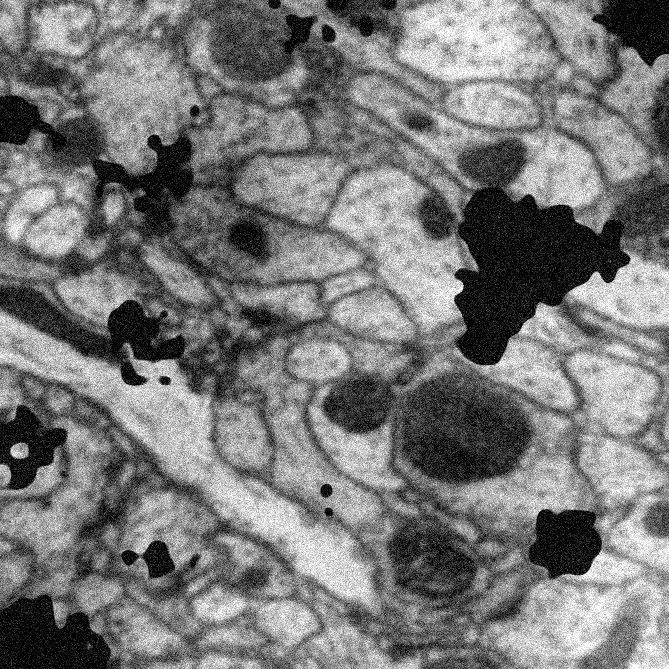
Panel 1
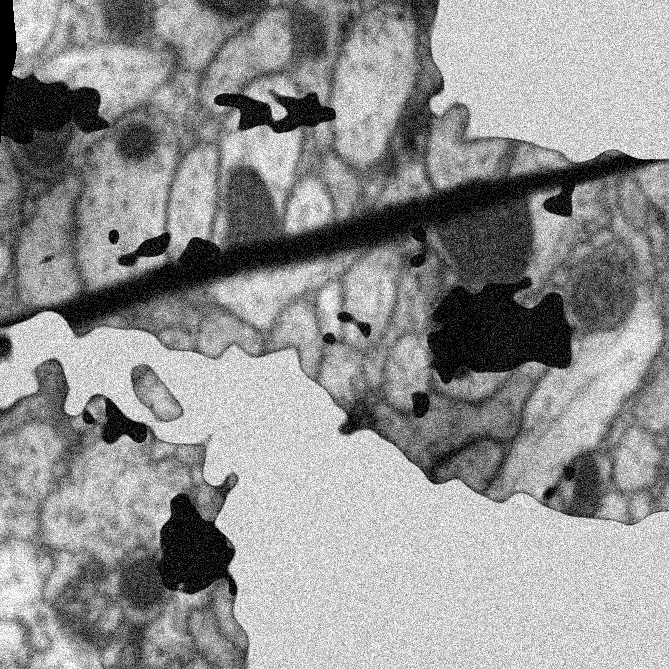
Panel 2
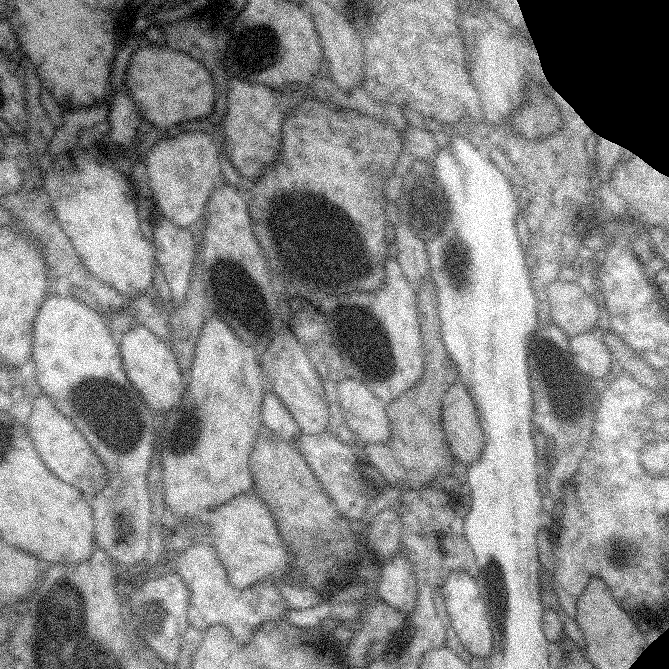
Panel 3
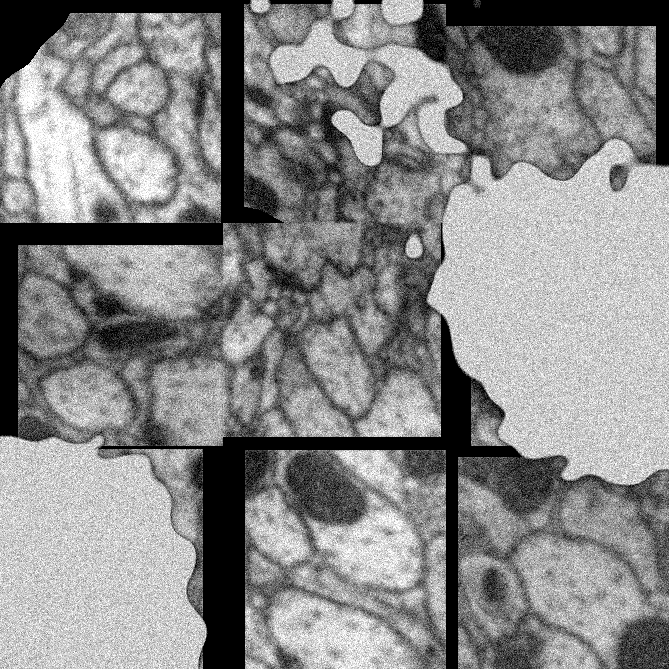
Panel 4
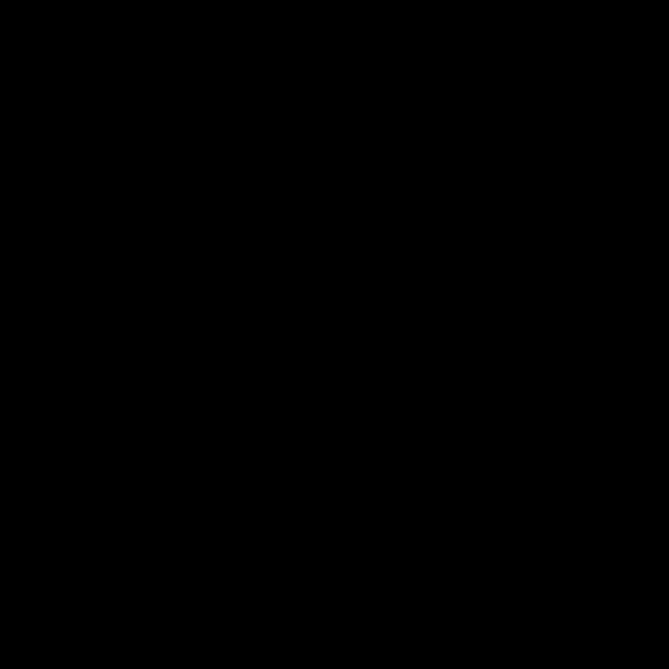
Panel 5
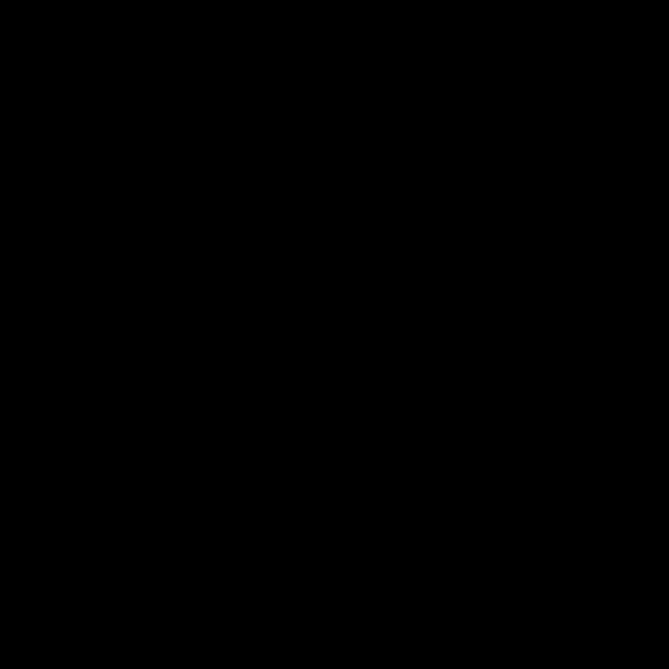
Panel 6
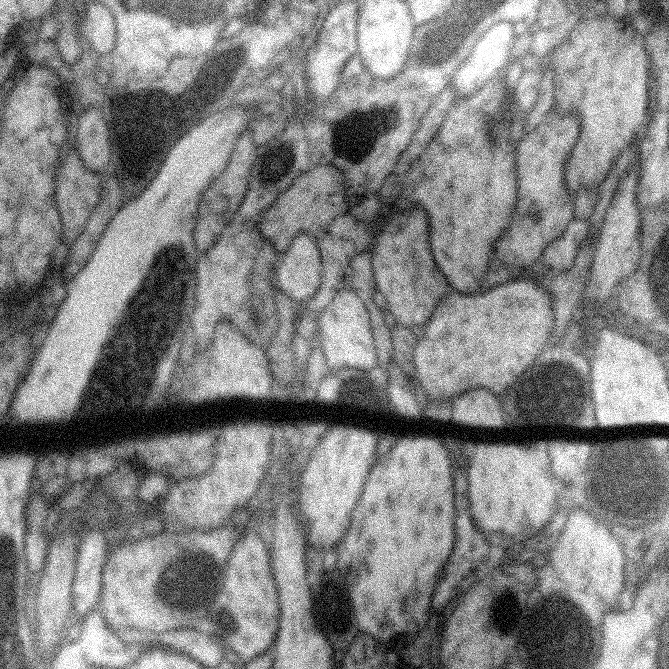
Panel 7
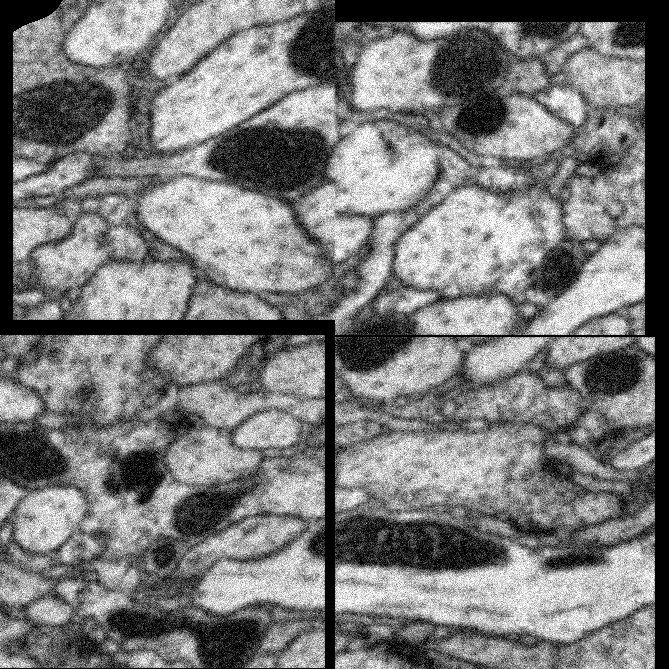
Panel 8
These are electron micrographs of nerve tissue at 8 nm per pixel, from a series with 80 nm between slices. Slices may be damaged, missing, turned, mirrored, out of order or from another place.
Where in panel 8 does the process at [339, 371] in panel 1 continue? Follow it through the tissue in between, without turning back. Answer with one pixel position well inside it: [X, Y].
[270, 429]

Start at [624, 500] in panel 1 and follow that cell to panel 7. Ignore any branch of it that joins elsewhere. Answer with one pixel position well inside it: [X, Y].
[243, 455]

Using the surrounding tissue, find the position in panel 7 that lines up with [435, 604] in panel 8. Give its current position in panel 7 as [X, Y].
[61, 352]

